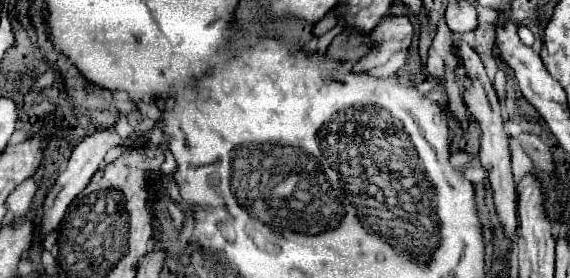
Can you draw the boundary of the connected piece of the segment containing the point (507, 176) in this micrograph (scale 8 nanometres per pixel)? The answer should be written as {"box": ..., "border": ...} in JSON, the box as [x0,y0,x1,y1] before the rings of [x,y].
{"box":[459,42,517,236],"border":[[[461,42],[459,44],[459,52],[463,56],[463,66],[467,68],[467,76],[471,80],[471,86],[465,90],[465,104],[469,108],[469,112],[475,116],[475,120],[479,122],[481,126],[481,164],[485,166],[485,170],[489,172],[489,182],[491,182],[491,188],[493,188],[493,194],[495,194],[495,208],[497,208],[497,214],[503,222],[503,228],[505,228],[505,234],[507,236],[513,236],[515,232],[515,214],[517,214],[517,194],[515,194],[515,180],[513,180],[513,170],[511,170],[511,152],[509,152],[509,136],[503,128],[503,116],[501,116],[501,104],[499,104],[499,98],[497,98],[497,92],[493,88],[493,82],[487,78],[487,72],[485,72],[485,66],[481,62],[481,58],[477,56],[477,52]]]}

